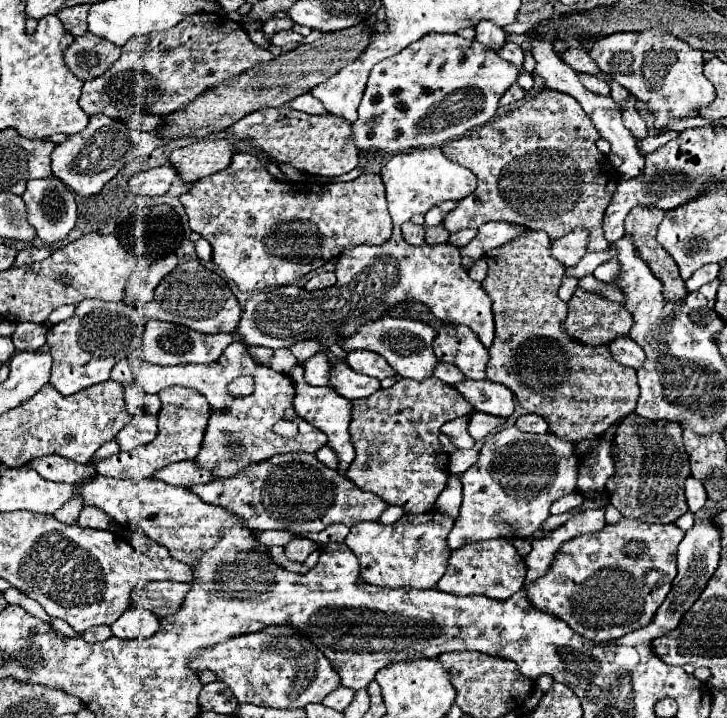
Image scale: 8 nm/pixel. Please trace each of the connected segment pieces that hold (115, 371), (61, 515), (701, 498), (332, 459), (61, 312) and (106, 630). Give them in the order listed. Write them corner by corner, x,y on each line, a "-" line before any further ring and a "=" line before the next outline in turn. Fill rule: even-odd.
128,358
120,360
120,364
116,364
116,366
112,368
110,378
116,380
116,382
128,382
128,380
134,380
134,374
130,372
130,366
128,366
=
68,502
68,506
62,506
62,508
54,514
54,518
60,520
60,522
64,522
64,524
72,524
72,522
78,518
78,512
80,512
80,510
82,510
80,502
=
688,476
688,478
686,478
686,502
688,502
690,512
692,512
692,514
698,512
698,510
704,506
706,498
708,498
708,496
706,496
706,490
704,490
702,482
698,482
696,478
=
322,446
322,448
316,452
316,458
318,458
322,464
326,464
328,468
332,468
332,470
338,470
338,458
336,458
336,454
332,452
332,448
328,448
328,446
=
62,306
62,308
58,308
58,310
54,310
54,312
50,314
48,324
60,324
60,322
72,318
74,312
76,312
76,306
=
106,624
92,626
82,632
82,638
88,642
102,642
102,640
108,640
110,636
112,636
112,632
110,632
110,626
106,626

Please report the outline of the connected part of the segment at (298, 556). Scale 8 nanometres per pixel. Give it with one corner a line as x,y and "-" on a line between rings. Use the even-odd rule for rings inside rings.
296,536
284,550
286,550
286,556
290,560
296,560
296,562
304,562
306,556
310,552
314,552
318,548
318,542
314,540
308,540
308,538
302,538
302,536

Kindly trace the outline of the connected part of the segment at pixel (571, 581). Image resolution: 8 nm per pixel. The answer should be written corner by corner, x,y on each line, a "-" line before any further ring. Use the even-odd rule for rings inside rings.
622,518
618,524
606,524
604,530
596,534
564,542
556,552
550,570
528,588
528,598
538,610
564,620
584,638
592,638
594,642
620,638
646,626
656,608
664,602
676,576
676,550
682,538
684,532
676,524
644,524
630,518

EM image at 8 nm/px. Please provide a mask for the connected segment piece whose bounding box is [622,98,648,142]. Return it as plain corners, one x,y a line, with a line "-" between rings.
634,98
628,100
626,110
622,112
622,120
624,120
624,126
628,126
628,130
632,132
632,136
634,136
638,142
648,136
648,134
646,134
646,120
644,120
642,114
634,108

